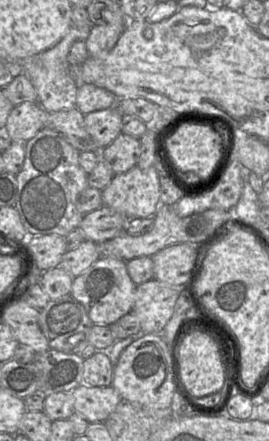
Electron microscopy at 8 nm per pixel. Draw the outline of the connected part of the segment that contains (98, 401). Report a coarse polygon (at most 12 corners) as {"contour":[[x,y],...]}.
{"contour":[[80,384],[73,408],[104,422],[122,400],[112,386]]}

